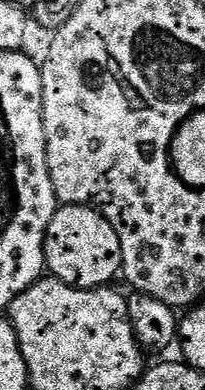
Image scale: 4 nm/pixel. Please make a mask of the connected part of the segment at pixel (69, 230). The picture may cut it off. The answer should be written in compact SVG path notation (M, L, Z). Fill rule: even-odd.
M58 206L45 234L45 265L52 278L71 287L92 289L112 284L112 279L121 275L119 233L92 207Z

